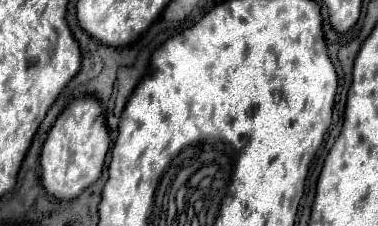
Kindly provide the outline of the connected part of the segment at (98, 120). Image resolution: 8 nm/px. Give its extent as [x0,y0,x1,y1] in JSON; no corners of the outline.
[41,97,111,201]

